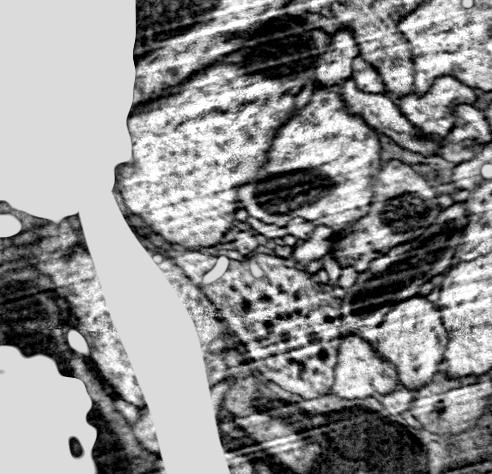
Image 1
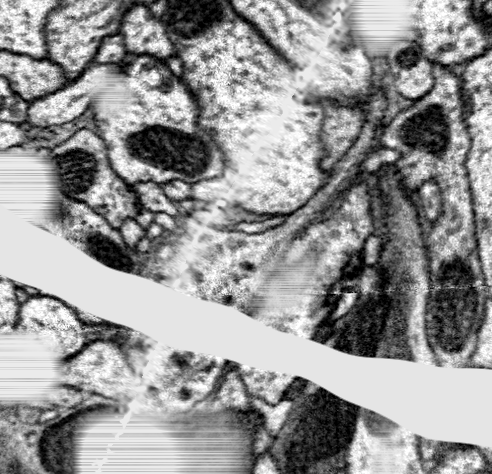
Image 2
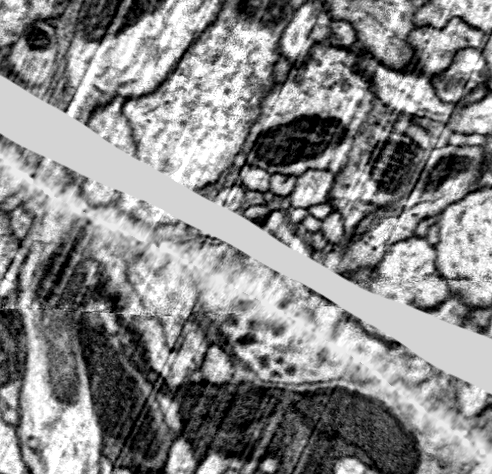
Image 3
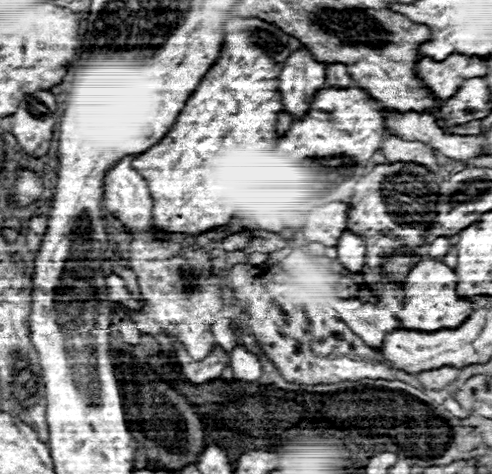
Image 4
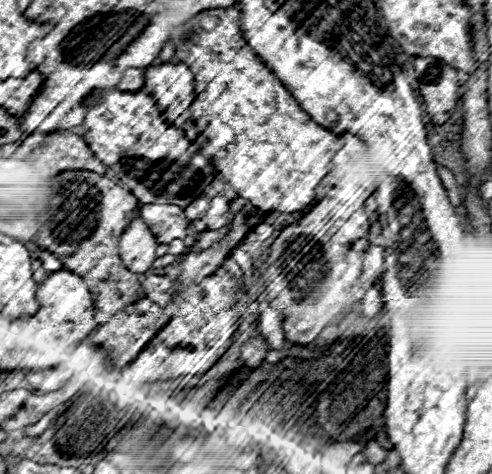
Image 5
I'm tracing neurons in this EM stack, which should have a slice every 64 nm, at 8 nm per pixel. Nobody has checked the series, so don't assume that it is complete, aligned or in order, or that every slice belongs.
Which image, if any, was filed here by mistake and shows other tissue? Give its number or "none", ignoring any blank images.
none

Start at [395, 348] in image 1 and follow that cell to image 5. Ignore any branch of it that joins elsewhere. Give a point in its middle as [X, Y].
[64, 318]

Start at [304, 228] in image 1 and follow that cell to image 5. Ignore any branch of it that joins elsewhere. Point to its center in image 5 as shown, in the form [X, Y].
[195, 212]

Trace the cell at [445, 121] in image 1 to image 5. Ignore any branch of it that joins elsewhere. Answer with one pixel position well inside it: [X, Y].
[14, 95]

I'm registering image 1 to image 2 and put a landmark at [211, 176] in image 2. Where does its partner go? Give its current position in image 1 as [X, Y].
[260, 215]

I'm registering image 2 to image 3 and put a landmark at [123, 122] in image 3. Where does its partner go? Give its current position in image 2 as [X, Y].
[323, 134]

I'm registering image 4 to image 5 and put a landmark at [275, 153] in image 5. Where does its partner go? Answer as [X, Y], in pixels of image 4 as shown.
[204, 168]

